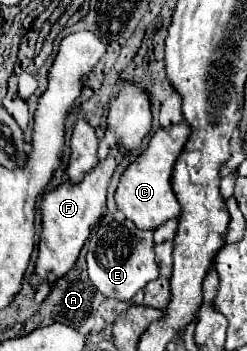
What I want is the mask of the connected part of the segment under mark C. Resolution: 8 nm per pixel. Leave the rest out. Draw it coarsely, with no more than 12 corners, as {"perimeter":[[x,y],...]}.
{"perimeter":[[191,126],[159,128],[123,172],[117,208],[155,230],[181,206],[171,176]]}

